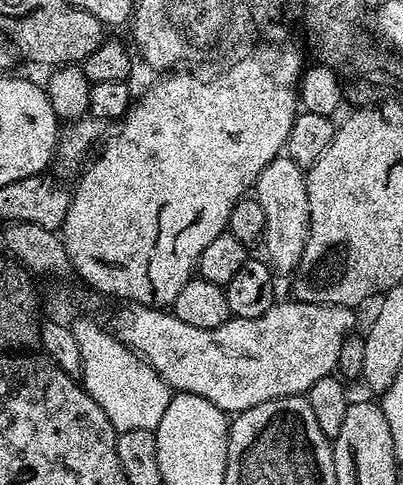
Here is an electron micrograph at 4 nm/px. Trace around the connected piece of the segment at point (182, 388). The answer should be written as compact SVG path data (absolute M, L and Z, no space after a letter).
M128 302L121 307L124 309L113 318L110 328L114 335L116 335L127 348L131 348L132 351L138 353L139 356L166 381L169 388L175 390L177 393L189 392L190 394L198 394L202 398L206 398L206 402L214 402L214 406L218 406L226 414L239 414L246 410L250 410L254 406L258 406L262 402L270 402L274 398L304 396L310 390L310 386L314 386L314 382L318 382L318 378L333 375L336 363L338 362L338 350L342 348L344 337L355 329L352 328L356 324L355 311L353 311L352 308L343 308L337 304L291 303L292 304L283 304L283 302L277 302L273 304L270 310L266 310L266 314L262 314L262 318L229 318L222 326L199 328L198 326L190 326L187 322L182 322L182 318L172 315L171 311L162 308L154 308L147 304Z

